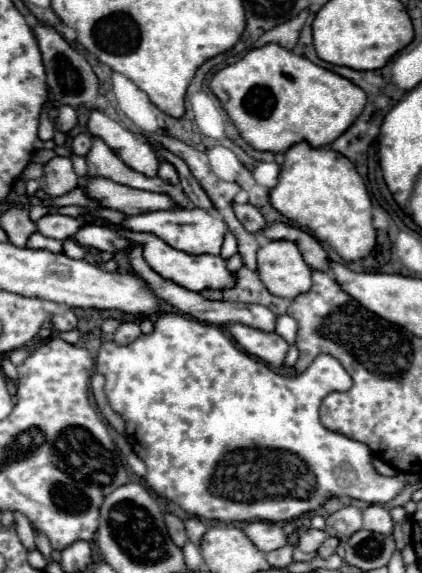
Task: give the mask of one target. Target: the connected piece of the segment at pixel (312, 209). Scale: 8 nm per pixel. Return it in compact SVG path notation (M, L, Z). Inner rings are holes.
M308 142L294 144L284 152L278 184L270 190L270 204L290 222L312 230L314 238L332 246L344 260L358 260L372 252L376 228L372 226L372 202L354 164L324 148L312 148Z

